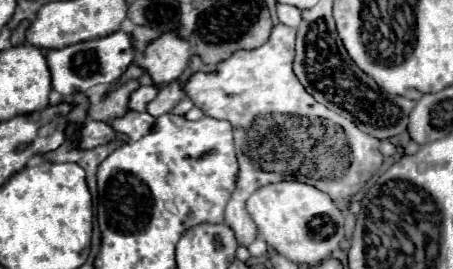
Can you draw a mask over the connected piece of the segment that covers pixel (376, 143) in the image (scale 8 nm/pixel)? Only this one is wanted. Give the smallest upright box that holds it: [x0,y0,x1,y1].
[186,24,382,246]

